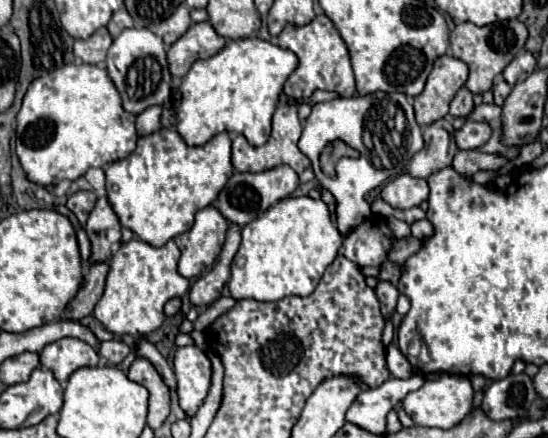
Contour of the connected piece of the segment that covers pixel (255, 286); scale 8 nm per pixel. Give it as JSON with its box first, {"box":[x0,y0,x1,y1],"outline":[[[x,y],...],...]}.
{"box":[228,196,344,302],"outline":[[[290,196],[272,204],[260,218],[252,220],[242,228],[242,244],[232,260],[232,276],[228,282],[230,296],[236,300],[258,300],[276,302],[286,296],[310,296],[322,278],[324,270],[334,262],[344,236],[338,232],[330,218],[330,210],[322,200],[310,196]]]}

